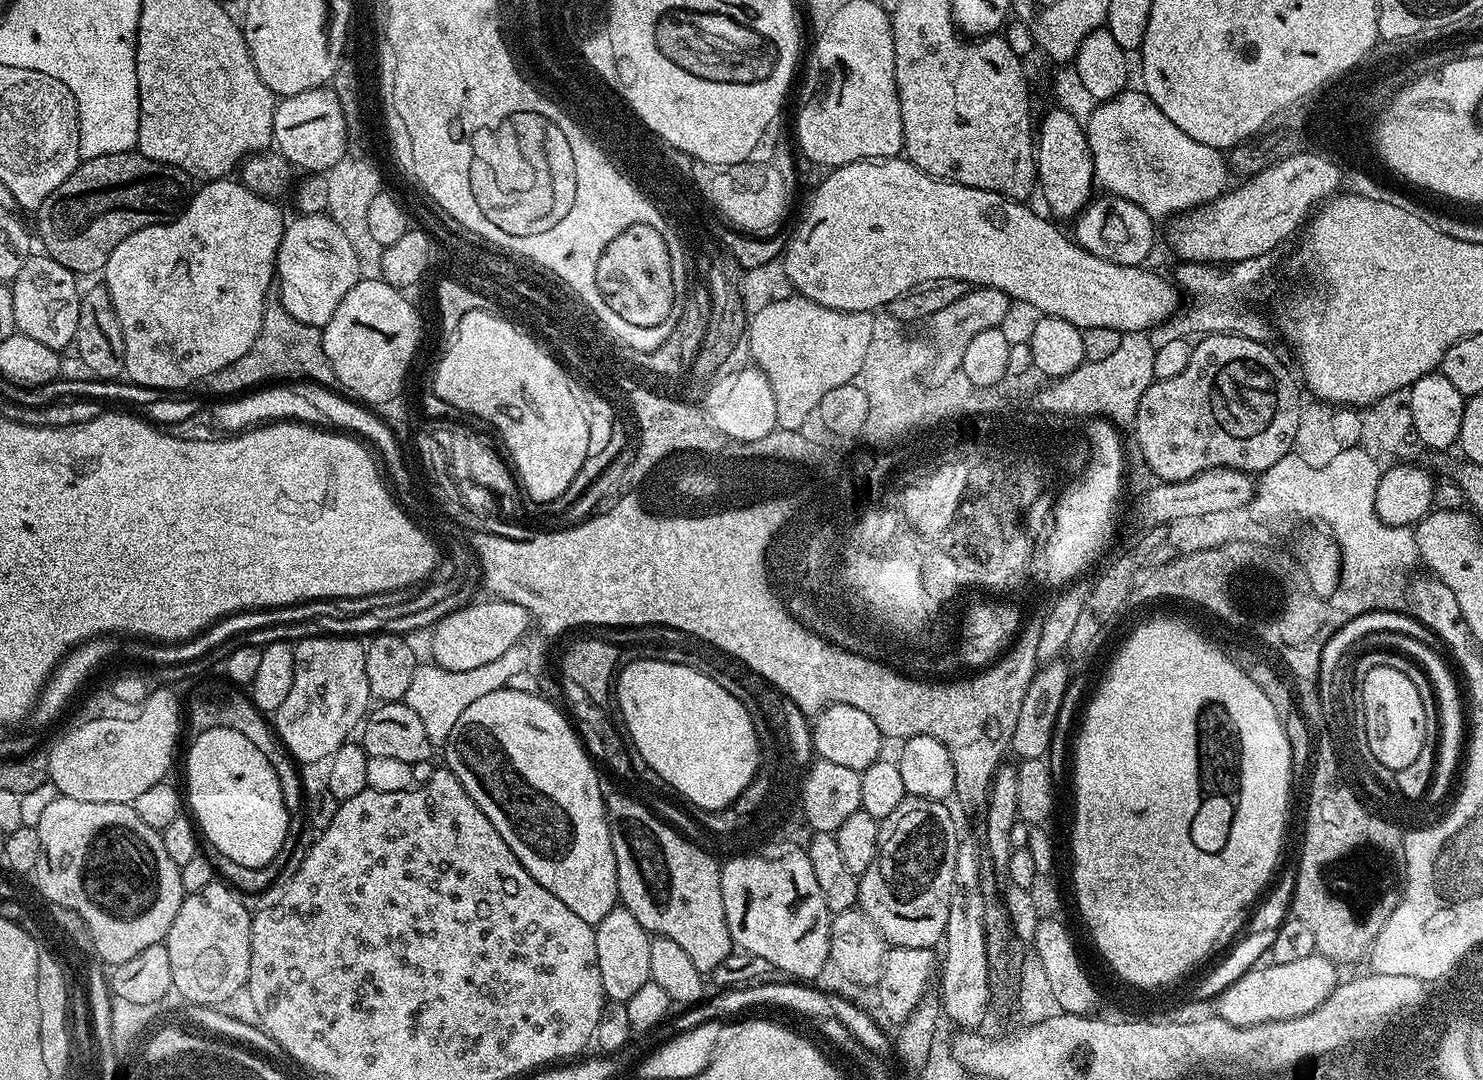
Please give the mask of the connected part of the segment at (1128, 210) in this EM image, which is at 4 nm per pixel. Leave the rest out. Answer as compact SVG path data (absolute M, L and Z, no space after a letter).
M1108 194L1097 195L1088 207L1075 217L1075 224L1074 239L1081 248L1098 258L1106 258L1122 266L1143 265L1150 254L1150 248L1158 240L1157 225L1150 218L1150 214L1142 210L1142 206L1134 206L1134 202L1129 200L1113 199Z

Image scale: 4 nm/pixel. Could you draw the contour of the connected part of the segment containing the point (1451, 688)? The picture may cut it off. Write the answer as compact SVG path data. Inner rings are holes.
M1370 631L1370 633L1366 633L1364 642L1366 642L1366 644L1362 644L1364 650L1370 652L1374 650L1393 650L1409 657L1409 659L1423 669L1429 678L1438 708L1439 737L1437 740L1436 768L1426 796L1427 799L1440 800L1445 796L1455 770L1457 773L1466 738L1466 728L1464 732L1464 712L1462 710L1462 704L1464 708L1464 700L1459 683L1457 686L1453 674L1445 662L1437 655L1438 652L1435 649L1426 646L1422 642L1418 642L1417 639L1410 638L1409 635L1398 634L1396 631ZM1459 758L1460 761L1458 762Z

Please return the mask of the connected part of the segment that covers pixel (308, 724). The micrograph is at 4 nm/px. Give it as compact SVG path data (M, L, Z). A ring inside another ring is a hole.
M351 635L311 636L294 644L294 682L290 694L274 714L274 731L284 743L293 760L304 764L327 761L361 727L373 703L370 686L366 682L365 645Z

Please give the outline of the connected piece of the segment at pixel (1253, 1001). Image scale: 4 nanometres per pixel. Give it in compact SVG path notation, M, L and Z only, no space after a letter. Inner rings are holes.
M1317 952L1306 958L1298 958L1298 962L1268 962L1265 968L1262 967L1251 968L1228 989L1222 990L1214 1000L1215 1015L1238 1027L1298 1018L1317 1009L1340 983L1340 970L1336 962Z

